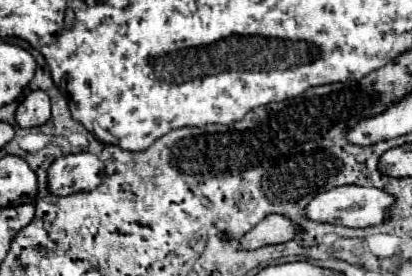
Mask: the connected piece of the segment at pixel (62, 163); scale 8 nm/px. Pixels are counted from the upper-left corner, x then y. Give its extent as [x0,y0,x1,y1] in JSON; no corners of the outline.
[47,153,105,195]

